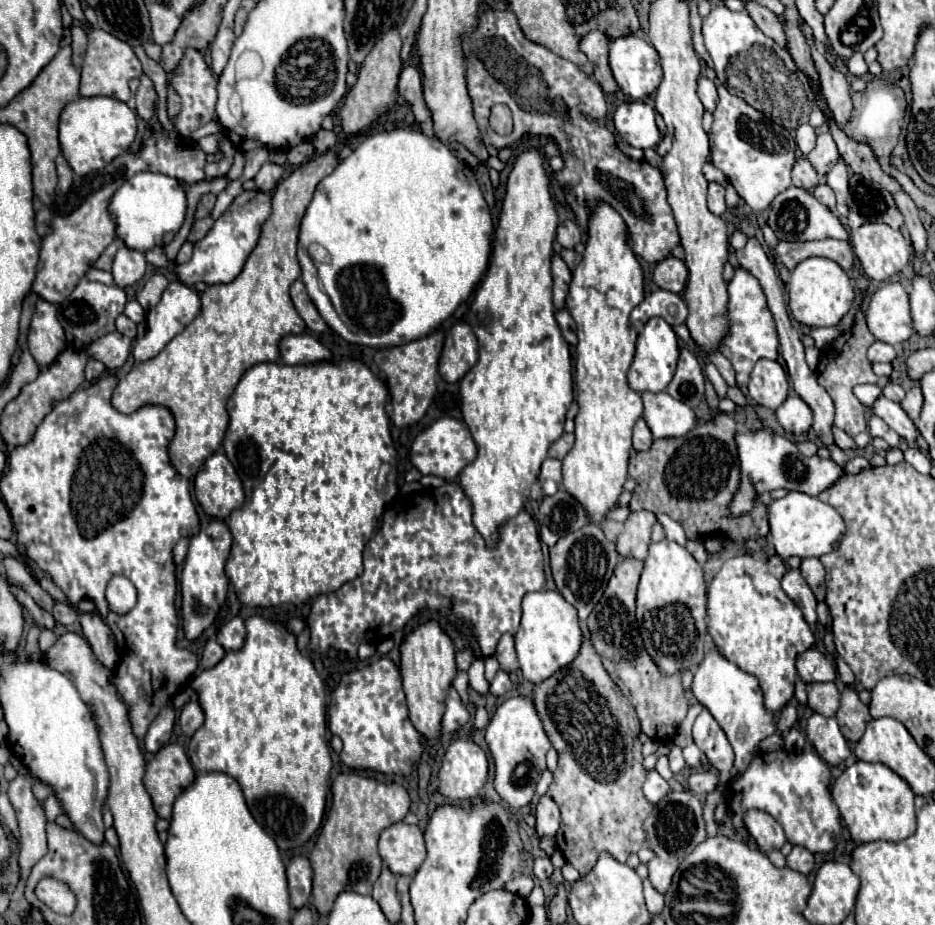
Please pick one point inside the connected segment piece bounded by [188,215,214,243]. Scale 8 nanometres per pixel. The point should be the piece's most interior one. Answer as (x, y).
(200, 228)

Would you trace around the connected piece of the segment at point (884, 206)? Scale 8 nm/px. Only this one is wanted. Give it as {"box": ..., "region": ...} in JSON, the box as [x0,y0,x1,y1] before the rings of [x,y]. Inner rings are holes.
{"box":[848,181,904,229],"region":[[[858,181],[852,189],[852,201],[848,203],[848,207],[850,207],[848,225],[852,229],[858,229],[862,223],[868,221],[886,223],[892,229],[900,229],[904,223],[904,217],[896,207],[894,197],[878,183]]]}

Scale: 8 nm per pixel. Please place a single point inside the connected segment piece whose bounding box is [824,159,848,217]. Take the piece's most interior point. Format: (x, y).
(838, 177)

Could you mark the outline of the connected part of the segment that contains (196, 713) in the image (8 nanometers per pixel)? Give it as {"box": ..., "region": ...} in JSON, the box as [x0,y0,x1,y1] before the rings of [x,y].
{"box":[180,701,204,735],"region":[[[190,701],[182,707],[182,713],[180,713],[180,729],[184,735],[194,735],[196,729],[202,727],[204,723],[204,713],[200,709],[200,705],[196,701]]]}

